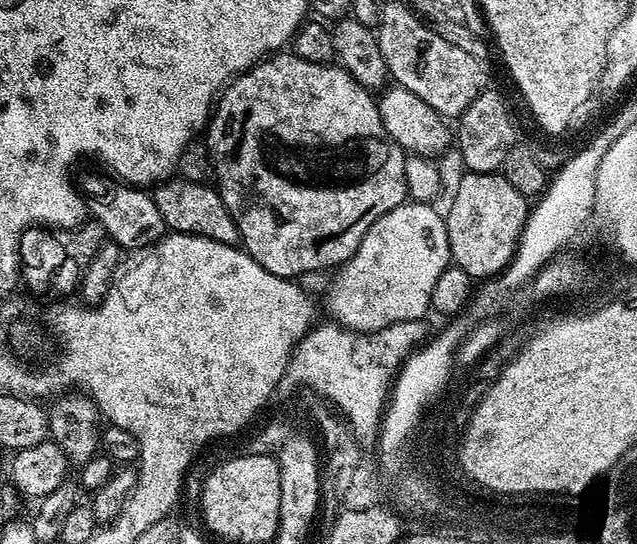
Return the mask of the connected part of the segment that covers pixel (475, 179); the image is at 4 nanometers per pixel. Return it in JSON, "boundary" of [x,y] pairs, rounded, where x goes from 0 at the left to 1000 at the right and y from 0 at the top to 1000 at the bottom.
{"boundary":[[[785,316],[728,320],[700,388],[708,483],[741,511],[771,511],[790,500],[810,467],[830,388],[830,369]]]}

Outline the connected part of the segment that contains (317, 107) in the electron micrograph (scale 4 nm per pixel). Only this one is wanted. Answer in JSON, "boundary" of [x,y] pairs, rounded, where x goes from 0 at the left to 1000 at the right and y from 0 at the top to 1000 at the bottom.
{"boundary":[[[441,92],[422,101],[407,118],[397,118],[388,132],[375,134],[344,171],[323,230],[325,243],[323,270],[338,316],[336,338],[355,386],[361,386],[374,415],[377,449],[383,461],[399,474],[399,482],[405,482],[405,489],[424,496],[424,504],[432,507],[471,511],[465,507],[477,507],[482,500],[509,500],[513,493],[532,494],[545,485],[548,474],[562,460],[575,423],[581,423],[584,410],[600,401],[600,393],[636,373],[641,360],[641,329],[634,303],[637,281],[615,259],[612,246],[606,246],[606,232],[600,232],[595,189],[579,164],[556,151],[546,131],[526,116],[480,114],[463,103],[457,92]]]}

